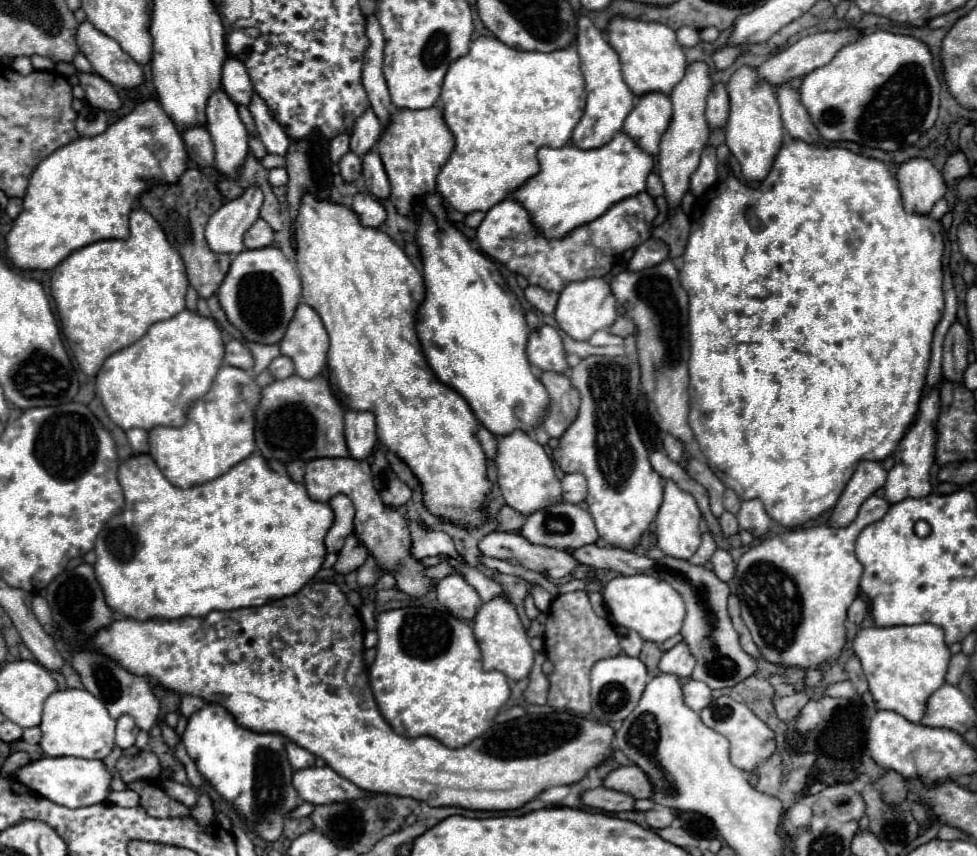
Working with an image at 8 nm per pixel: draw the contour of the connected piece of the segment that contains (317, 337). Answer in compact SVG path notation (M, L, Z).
M300 304L292 322L280 340L280 352L294 362L294 370L302 378L314 378L326 364L328 334L320 316L308 306Z

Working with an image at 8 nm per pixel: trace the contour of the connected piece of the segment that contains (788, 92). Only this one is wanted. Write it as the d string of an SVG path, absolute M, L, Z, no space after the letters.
M780 84L776 92L778 92L780 112L782 112L782 122L784 122L788 136L806 140L810 144L818 142L818 130L812 124L808 110L800 102L800 92L792 88L790 84Z

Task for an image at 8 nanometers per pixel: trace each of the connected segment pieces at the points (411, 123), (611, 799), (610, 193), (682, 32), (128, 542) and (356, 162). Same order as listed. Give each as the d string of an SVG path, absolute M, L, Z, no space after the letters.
M438 106L426 110L398 108L392 114L388 126L382 130L382 136L376 144L376 152L380 154L386 174L390 178L392 186L390 200L400 214L410 216L412 200L436 188L436 176L442 164L446 164L446 160L450 158L452 150L454 150L454 136L446 126L442 110Z
M600 786L600 788L584 792L582 802L588 806L594 806L594 808L600 808L604 812L626 812L626 810L634 810L636 798L630 794Z
M618 132L608 144L604 144L600 148L592 148L592 150L582 150L582 148L576 148L574 144L568 144L562 148L544 146L538 150L538 162L540 162L540 172L534 178L530 178L522 188L518 188L512 194L512 198L522 202L522 206L532 214L536 228L544 236L550 236L550 238L566 236L566 232L570 232L570 228L576 228L578 224L588 224L590 220L596 220L598 216L602 216L602 212L606 212L618 200L636 196L638 192L644 192L646 178L654 168L654 156L646 154L636 144L636 140L632 140L626 132Z
M690 26L678 28L678 30L676 30L676 36L678 36L678 42L680 42L682 46L686 46L686 48L698 44L698 40L700 40L700 32L698 32L696 28L690 28Z
M254 452L248 458L244 458L242 462L238 462L232 470L228 470L226 474L218 476L212 482L200 484L200 486L192 486L188 490L182 490L178 486L172 486L162 472L158 470L158 466L154 464L154 460L148 454L136 454L130 456L128 460L124 460L118 468L118 482L124 490L124 508L106 522L106 526L102 528L102 532L98 534L96 540L96 576L98 582L102 584L102 590L106 592L106 602L110 604L110 608L114 608L114 612L120 612L128 618L146 622L146 620L176 620L176 618L184 618L184 616L206 616L212 610L236 610L236 608L248 608L248 606L262 606L268 604L268 600L278 600L284 596L292 596L294 592L298 592L302 586L306 586L314 574L322 568L324 560L326 560L326 532L330 530L330 526L334 524L334 512L330 508L328 502L318 502L312 500L304 488L304 484L294 482L290 476L282 476L278 472L274 472L268 466L268 460L260 454Z
M346 152L346 154L340 158L338 166L340 166L342 178L344 178L346 182L354 182L354 180L360 176L360 170L362 170L362 158L356 156L354 152Z

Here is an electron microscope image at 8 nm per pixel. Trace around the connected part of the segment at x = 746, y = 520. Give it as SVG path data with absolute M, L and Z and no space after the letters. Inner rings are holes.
M746 500L738 512L738 524L742 530L750 530L754 536L762 536L770 528L770 516L760 500Z

